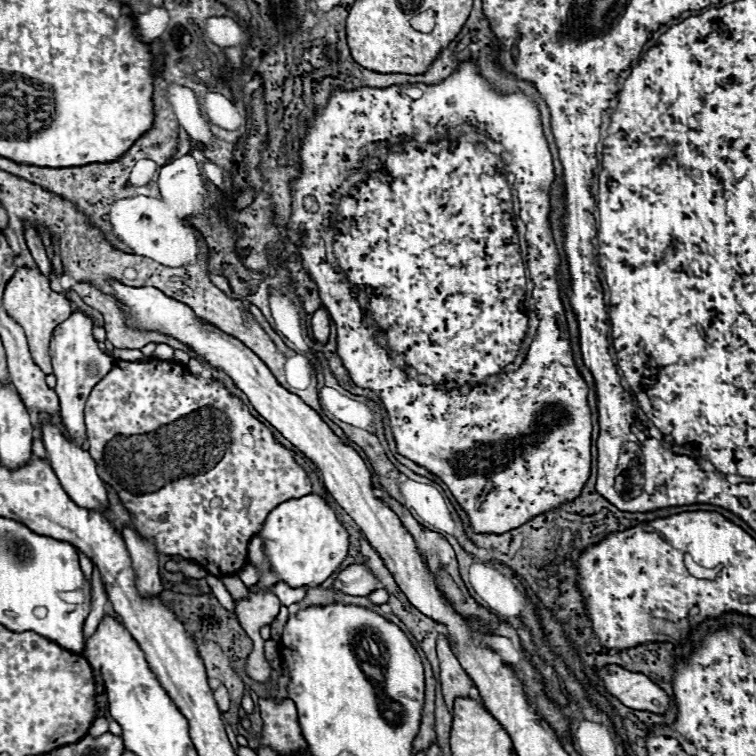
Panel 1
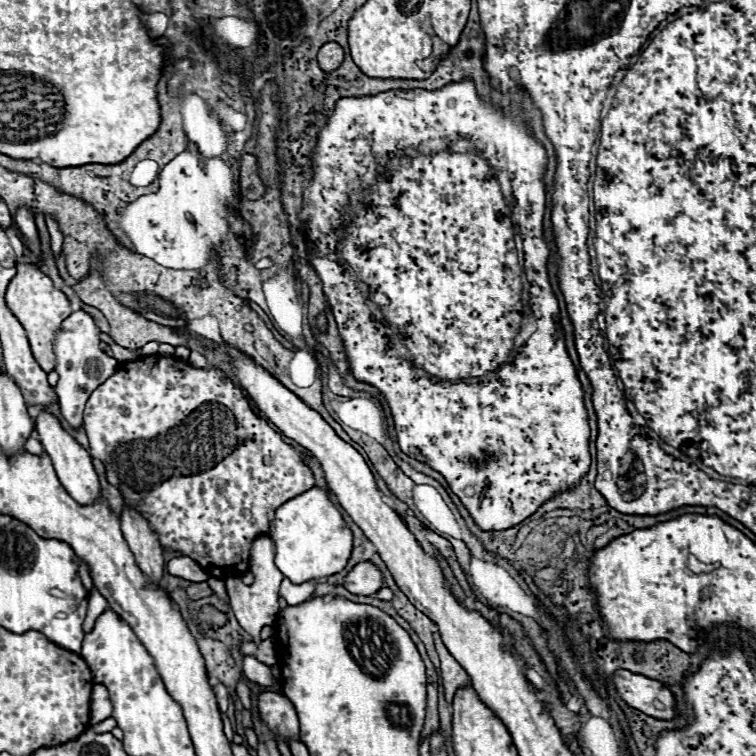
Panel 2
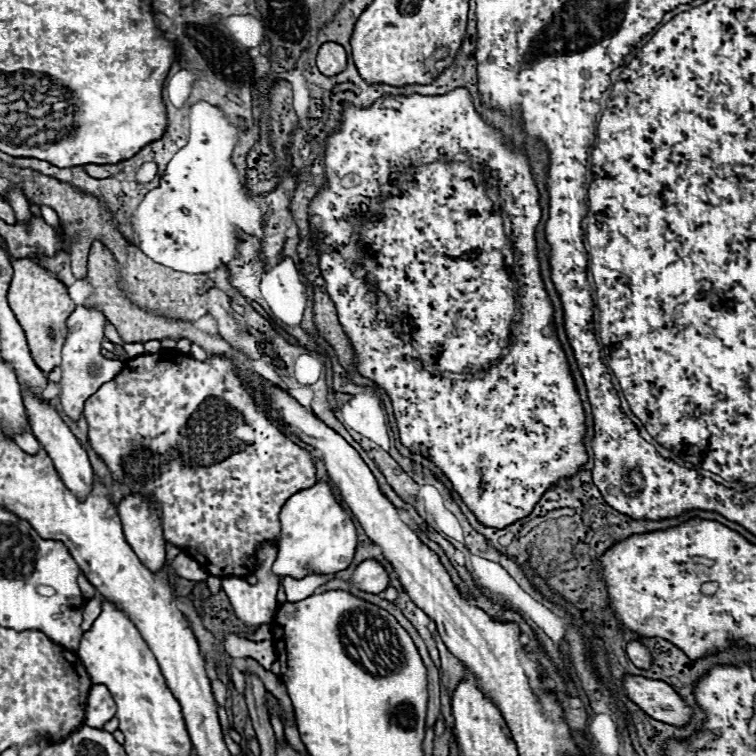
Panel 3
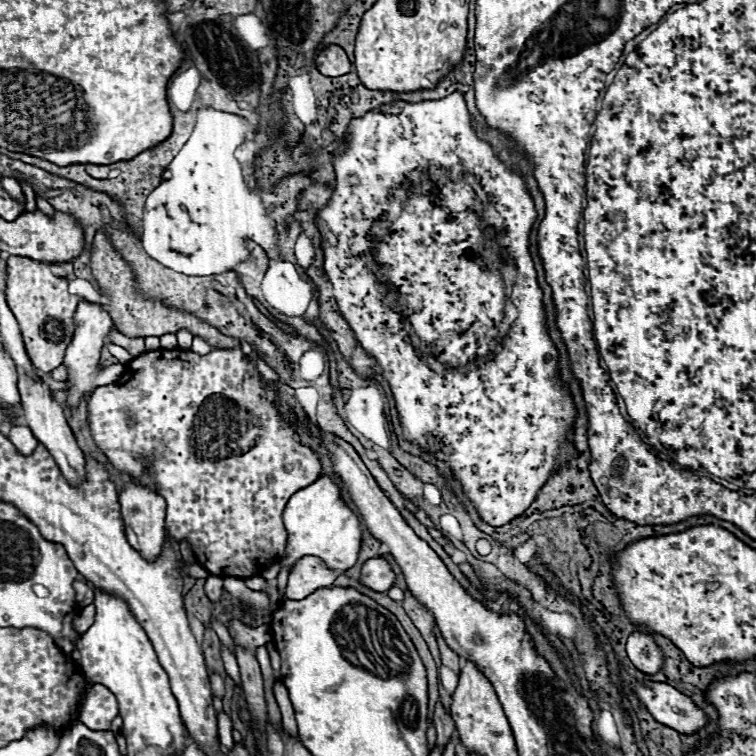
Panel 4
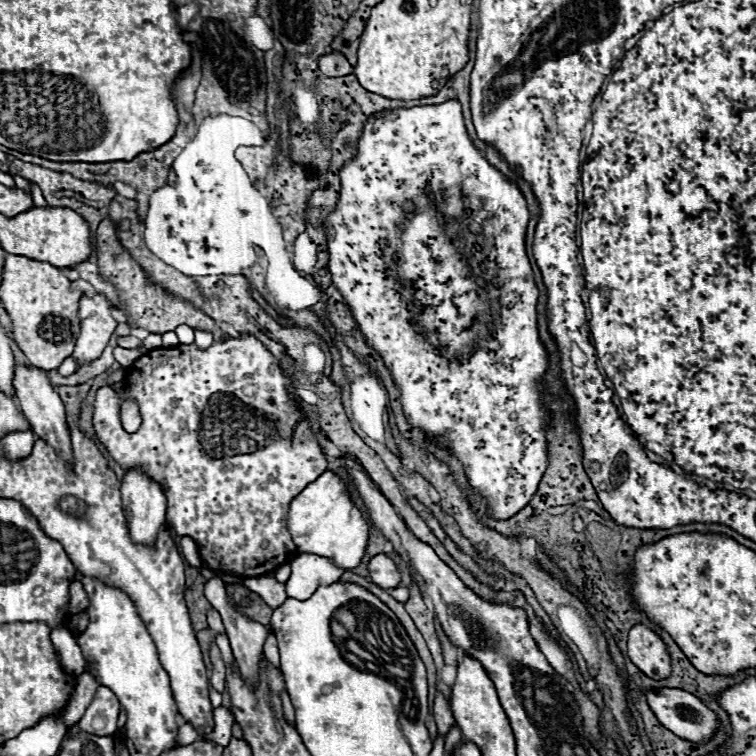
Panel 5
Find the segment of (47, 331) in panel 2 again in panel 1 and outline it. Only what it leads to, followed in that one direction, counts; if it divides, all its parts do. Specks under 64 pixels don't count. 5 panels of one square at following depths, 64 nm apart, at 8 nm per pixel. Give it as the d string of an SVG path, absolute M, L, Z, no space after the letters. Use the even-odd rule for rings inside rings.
M18 268L16 274L8 280L4 296L2 296L2 308L4 312L22 326L26 340L28 340L28 348L32 354L32 360L36 362L36 366L40 366L40 370L44 374L52 374L52 364L50 364L50 354L48 354L48 346L50 346L50 338L52 338L52 330L62 324L70 314L70 302L54 292L50 288L50 282L46 276L42 276L38 270L30 270L30 268Z

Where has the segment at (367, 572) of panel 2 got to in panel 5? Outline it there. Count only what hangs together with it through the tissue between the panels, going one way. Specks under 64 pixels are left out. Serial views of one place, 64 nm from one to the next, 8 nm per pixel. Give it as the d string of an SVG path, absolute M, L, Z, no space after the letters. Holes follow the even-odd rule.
M378 554L368 562L368 580L372 584L376 584L378 588L388 590L388 588L398 586L400 572L398 572L396 564L386 554Z

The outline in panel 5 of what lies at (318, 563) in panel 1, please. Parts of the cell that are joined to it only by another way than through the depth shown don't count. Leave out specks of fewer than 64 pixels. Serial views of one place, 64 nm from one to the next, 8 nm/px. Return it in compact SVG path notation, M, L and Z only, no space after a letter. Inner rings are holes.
M330 470L318 476L290 502L288 530L292 534L296 554L324 556L344 570L356 568L360 564L368 544L368 522L350 500L342 478Z

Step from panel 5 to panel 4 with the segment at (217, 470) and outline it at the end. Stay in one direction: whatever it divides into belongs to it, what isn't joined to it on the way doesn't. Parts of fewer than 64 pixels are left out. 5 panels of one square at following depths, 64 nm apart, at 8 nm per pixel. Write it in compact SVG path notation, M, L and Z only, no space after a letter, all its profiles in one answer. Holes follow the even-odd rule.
M160 348L160 350L136 356L130 364L126 364L124 374L114 384L96 388L87 402L89 427L98 450L104 452L104 456L110 460L110 464L118 472L126 474L136 484L156 490L166 500L166 506L168 506L166 534L168 534L168 538L172 538L176 542L188 540L198 564L202 564L214 576L228 574L228 576L236 576L236 578L252 578L254 574L260 574L262 570L266 570L270 560L274 564L282 556L284 544L286 544L286 532L284 532L284 524L282 524L282 510L284 510L286 502L290 500L292 494L296 494L298 490L316 482L318 474L320 474L318 456L308 446L294 442L294 438L292 438L296 432L294 426L290 426L276 408L278 400L280 400L280 392L266 388L268 380L264 380L260 376L260 372L256 370L256 366L254 366L256 360L260 360L260 356L254 356L254 354L248 356L242 352L242 348L212 350L206 356L198 356L192 350L182 350L182 348L174 348L174 350Z

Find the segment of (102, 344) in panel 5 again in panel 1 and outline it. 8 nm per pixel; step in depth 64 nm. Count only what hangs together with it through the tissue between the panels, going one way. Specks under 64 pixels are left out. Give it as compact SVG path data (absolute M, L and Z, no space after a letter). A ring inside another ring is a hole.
M74 312L68 320L54 328L54 336L50 342L52 350L52 368L56 376L56 394L60 398L60 418L72 436L74 444L84 448L86 442L86 424L84 424L84 404L92 392L92 388L110 372L114 358L104 354L98 348L98 342L92 336L92 320L84 314Z

